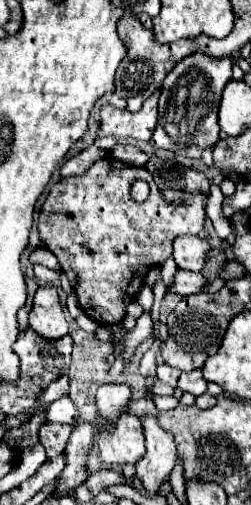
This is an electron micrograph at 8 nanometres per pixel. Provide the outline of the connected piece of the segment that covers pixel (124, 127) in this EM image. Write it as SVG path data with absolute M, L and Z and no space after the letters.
M156 90L150 98L146 98L138 112L116 108L112 104L102 106L100 136L150 140L152 130L156 128L158 122L158 98L160 98L160 90Z

